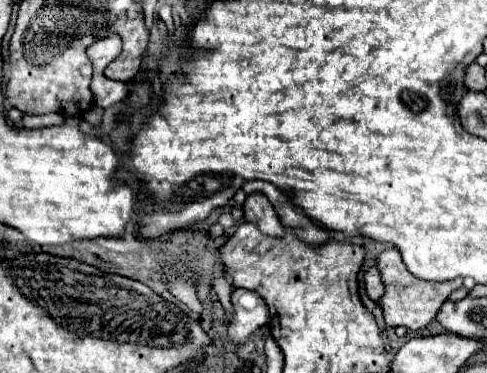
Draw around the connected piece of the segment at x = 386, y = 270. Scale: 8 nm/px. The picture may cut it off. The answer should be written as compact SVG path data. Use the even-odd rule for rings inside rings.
M396 248L382 252L376 260L376 268L378 268L382 284L384 284L384 296L378 300L378 304L382 306L386 326L392 326L392 328L398 328L398 326L404 326L408 330L426 328L430 324L430 320L436 316L438 308L446 302L446 298L462 286L462 278L456 278L452 282L422 282L422 280L418 280L416 276L412 276L406 270L406 266L400 258L400 252Z

